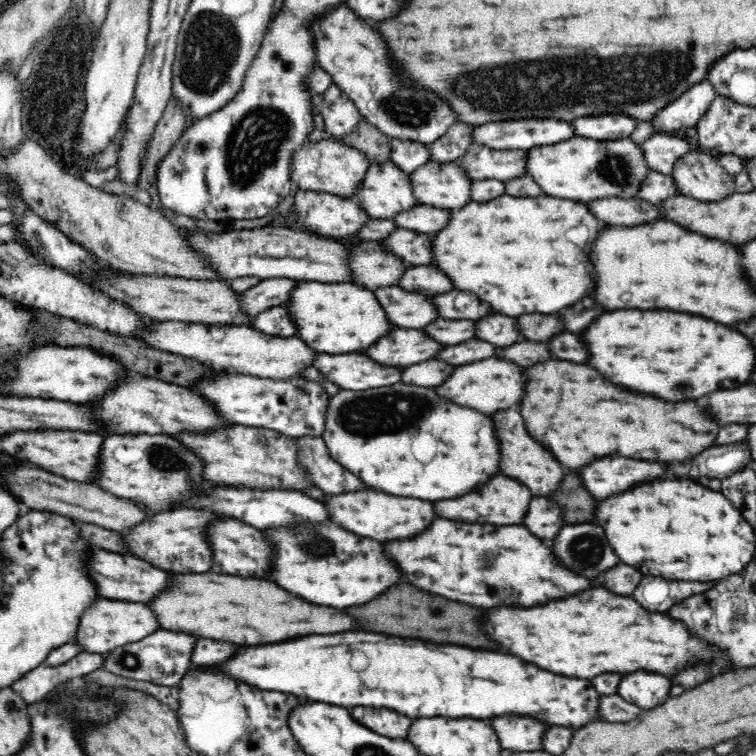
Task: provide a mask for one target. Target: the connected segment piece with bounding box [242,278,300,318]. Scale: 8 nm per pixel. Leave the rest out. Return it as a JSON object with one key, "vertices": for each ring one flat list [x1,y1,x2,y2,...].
{"vertices":[[292,278,262,280,260,286,248,290,248,292,242,292,242,306,248,312,248,316,254,318,268,308,288,304,296,286,300,286,300,282,292,280]]}

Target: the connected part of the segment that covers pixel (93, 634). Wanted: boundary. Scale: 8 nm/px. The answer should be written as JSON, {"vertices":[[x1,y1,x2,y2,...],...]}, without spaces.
{"vertices":[[100,600,88,606,88,610,80,618,76,642,90,654,108,654,132,642,144,640,148,634,160,630,160,622,154,610,140,602,118,602,118,600]]}

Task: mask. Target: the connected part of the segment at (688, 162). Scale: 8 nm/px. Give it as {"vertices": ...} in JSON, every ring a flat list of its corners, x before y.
{"vertices":[[710,152,686,154,674,166,672,176,680,194,698,202,720,202,736,192,736,176,728,174]]}

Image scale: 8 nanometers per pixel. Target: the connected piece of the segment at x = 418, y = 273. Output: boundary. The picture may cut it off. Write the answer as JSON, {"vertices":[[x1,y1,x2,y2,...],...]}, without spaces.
{"vertices":[[410,266,398,286,424,296,436,296,450,292,454,288,454,282,450,282,450,278,436,266]]}

